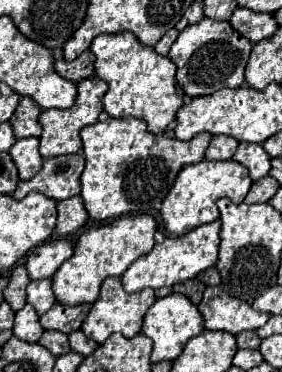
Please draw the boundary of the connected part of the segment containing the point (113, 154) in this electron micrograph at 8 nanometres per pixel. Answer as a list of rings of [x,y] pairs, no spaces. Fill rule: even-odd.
[[[134,117],[106,119],[104,123],[88,125],[80,131],[86,167],[80,177],[82,201],[94,221],[106,221],[120,215],[148,213],[160,219],[160,201],[174,185],[178,171],[188,163],[198,163],[210,145],[212,135],[200,133],[190,141],[152,135],[146,123]]]

